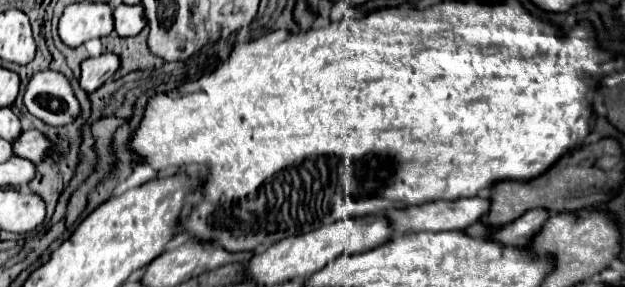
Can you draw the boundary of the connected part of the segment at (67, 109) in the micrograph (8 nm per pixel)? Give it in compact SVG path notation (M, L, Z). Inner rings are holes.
M39 71L31 77L23 103L31 115L47 125L63 127L79 117L79 101L63 73Z

